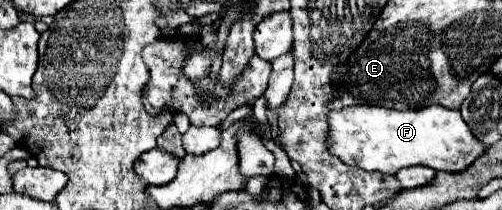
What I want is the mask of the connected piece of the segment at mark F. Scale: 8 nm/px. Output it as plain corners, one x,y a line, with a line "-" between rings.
438,104
422,110
350,106
342,110
330,110
328,116
332,154
336,154
344,164
358,166
368,172
378,170
382,174
396,174
400,168
416,164
444,172
462,172
486,152
486,146
478,142
466,122
462,122
462,114

